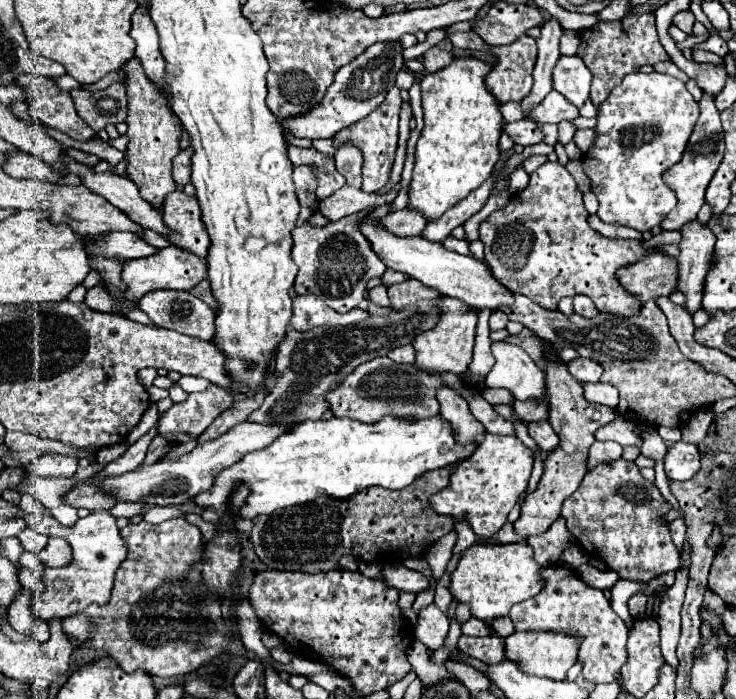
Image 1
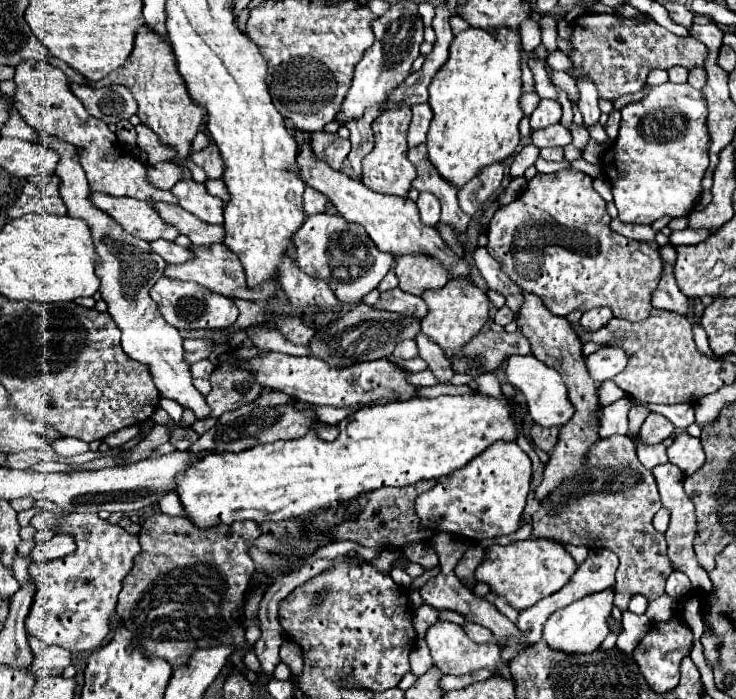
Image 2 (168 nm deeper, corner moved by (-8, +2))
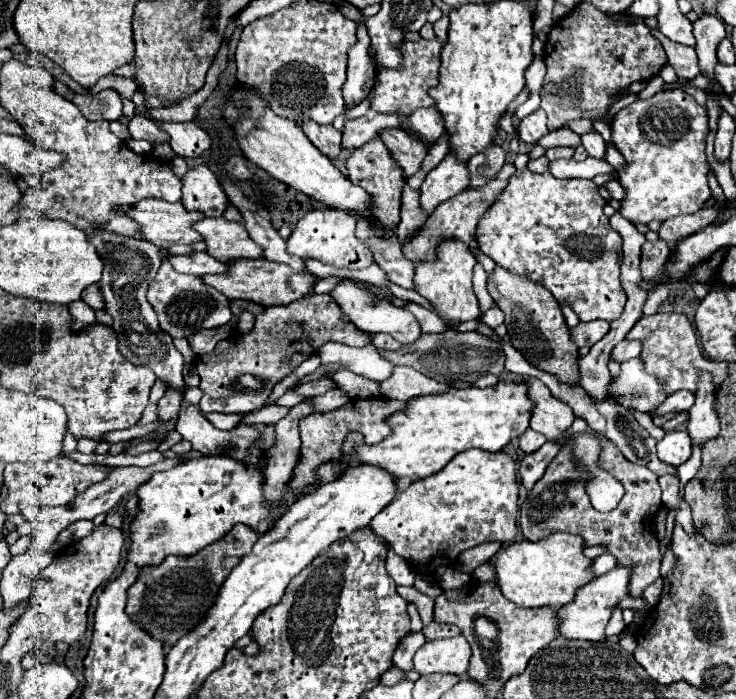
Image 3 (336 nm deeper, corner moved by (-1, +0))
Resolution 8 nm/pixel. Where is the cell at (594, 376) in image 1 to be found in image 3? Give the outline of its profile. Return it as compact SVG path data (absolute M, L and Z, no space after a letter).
M623 340L617 344L617 348L613 348L613 360L617 362L625 362L629 358L635 358L641 354L641 342L639 340Z

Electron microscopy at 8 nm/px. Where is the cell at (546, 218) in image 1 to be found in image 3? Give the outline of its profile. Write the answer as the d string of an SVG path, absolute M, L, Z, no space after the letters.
M517 170L495 202L483 214L477 226L475 238L479 240L481 252L491 256L495 264L509 268L513 274L529 276L531 280L549 288L549 292L559 300L567 302L581 322L607 320L613 322L621 316L627 294L619 280L621 268L621 236L609 226L609 218L603 214L607 202L599 196L597 184L593 180L559 180L551 172L535 174L531 170Z

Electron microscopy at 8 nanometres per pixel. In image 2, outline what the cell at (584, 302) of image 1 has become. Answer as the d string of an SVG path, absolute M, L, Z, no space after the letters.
M594 308L594 310L584 312L580 324L588 326L588 330L596 330L596 328L604 326L604 322L608 322L608 318L612 318L612 310L608 310L608 308Z

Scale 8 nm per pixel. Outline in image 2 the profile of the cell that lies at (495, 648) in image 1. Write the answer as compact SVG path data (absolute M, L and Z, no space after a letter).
M466 622L464 624L464 630L468 634L470 640L478 642L478 644L484 644L484 642L492 642L492 632L480 624L474 624L474 622Z

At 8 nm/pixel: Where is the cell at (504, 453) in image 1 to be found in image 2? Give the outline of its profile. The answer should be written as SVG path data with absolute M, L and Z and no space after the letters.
M494 442L480 458L468 462L464 470L440 478L438 484L416 498L420 520L440 532L452 532L470 540L506 536L518 530L520 514L526 506L532 480L532 462L516 442Z

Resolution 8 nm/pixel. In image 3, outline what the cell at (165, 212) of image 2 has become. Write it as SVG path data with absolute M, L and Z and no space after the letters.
M205 218L195 228L203 234L205 244L209 248L207 252L221 262L233 262L239 258L263 258L263 248L249 238L243 222L229 222L225 218Z

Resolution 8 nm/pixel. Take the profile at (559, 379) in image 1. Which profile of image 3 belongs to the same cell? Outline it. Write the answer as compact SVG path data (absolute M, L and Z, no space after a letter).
M495 266L493 274L487 278L487 290L495 304L505 314L505 326L509 334L509 342L537 368L555 374L559 380L567 380L571 384L577 380L577 346L569 336L569 326L561 314L559 302L543 288L539 282L533 282L527 276L515 276L505 268Z

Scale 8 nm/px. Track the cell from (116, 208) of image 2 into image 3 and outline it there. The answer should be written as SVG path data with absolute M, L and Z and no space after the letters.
M141 200L135 206L119 210L137 220L141 224L141 234L159 248L195 244L203 240L203 236L193 230L193 224L203 220L205 214L189 212L181 202L171 204L165 200Z

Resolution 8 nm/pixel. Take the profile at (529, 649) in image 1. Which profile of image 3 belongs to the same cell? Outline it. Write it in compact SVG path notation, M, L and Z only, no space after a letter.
M617 566L611 572L591 580L589 584L581 586L577 590L577 600L573 604L567 604L561 608L561 638L573 638L573 640L603 640L605 638L605 626L613 614L613 608L631 608L639 610L643 608L641 598L631 598L629 596L629 580L631 580L631 570Z

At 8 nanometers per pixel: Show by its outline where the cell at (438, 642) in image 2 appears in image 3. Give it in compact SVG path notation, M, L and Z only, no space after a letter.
M463 636L429 640L417 650L413 664L419 674L465 674L471 658L471 646Z

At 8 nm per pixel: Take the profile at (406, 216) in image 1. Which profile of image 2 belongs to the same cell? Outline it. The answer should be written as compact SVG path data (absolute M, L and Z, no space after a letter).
M420 194L416 206L420 212L420 220L424 224L434 226L440 220L440 202L436 202L434 194Z

